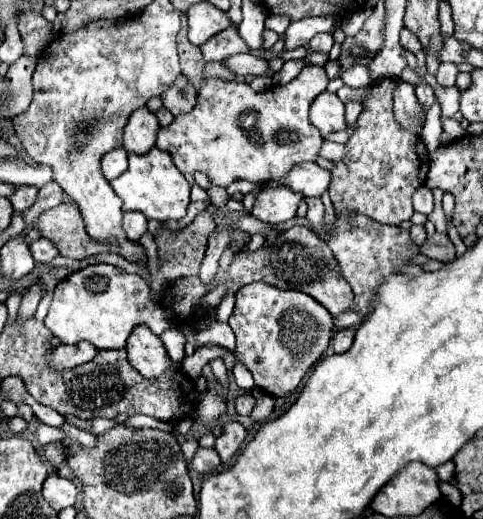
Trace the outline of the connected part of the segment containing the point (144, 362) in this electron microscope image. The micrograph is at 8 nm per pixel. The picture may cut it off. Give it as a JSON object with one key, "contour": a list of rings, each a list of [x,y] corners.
{"contour":[[[139,325],[127,339],[127,359],[135,371],[139,371],[145,379],[157,379],[171,365],[175,365],[161,339],[149,331],[149,327]]]}

